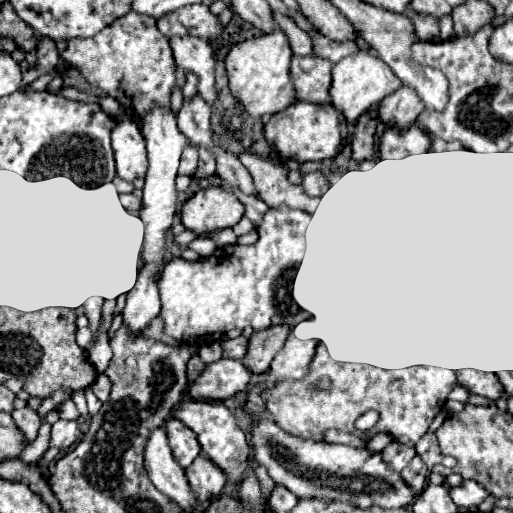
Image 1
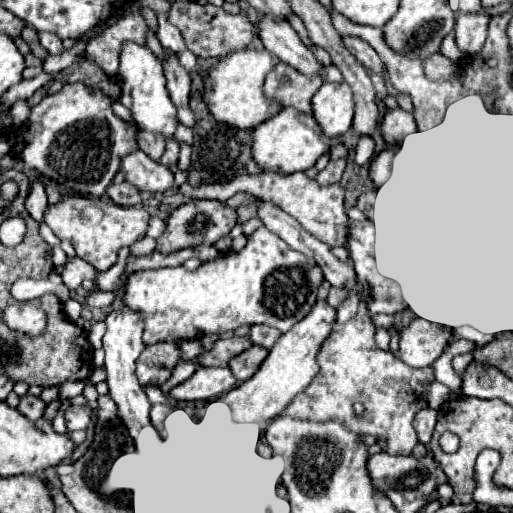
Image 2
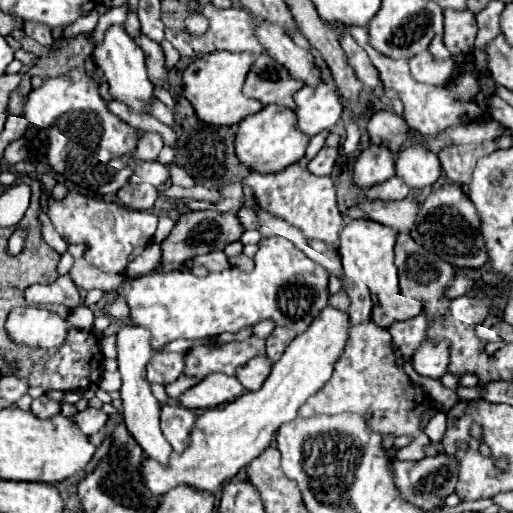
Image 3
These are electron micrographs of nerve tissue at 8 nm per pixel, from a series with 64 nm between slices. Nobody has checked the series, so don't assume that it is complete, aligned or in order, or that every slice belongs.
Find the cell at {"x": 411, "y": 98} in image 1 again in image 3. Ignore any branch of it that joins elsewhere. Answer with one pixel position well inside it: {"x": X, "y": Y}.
{"x": 386, "y": 128}

